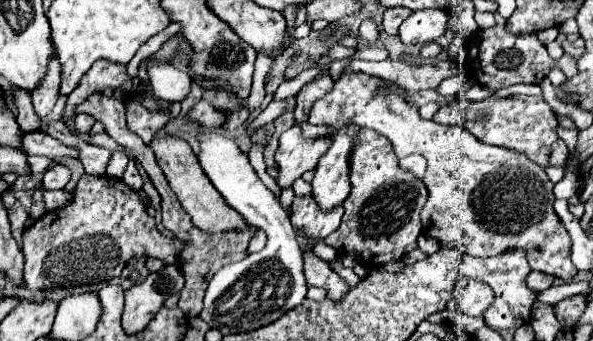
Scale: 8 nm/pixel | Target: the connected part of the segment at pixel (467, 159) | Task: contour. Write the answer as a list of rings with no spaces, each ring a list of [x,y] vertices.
[[[344,73],[330,93],[314,103],[308,123],[312,125],[334,125],[344,127],[346,123],[358,123],[362,127],[374,129],[380,135],[388,137],[394,145],[398,159],[420,153],[426,157],[428,167],[424,175],[424,185],[428,189],[428,201],[422,209],[422,231],[426,237],[436,239],[442,245],[450,245],[460,249],[466,255],[474,257],[490,257],[498,255],[506,249],[522,247],[526,249],[528,263],[536,271],[544,271],[550,275],[558,275],[562,279],[572,279],[576,275],[576,267],[570,263],[570,235],[562,227],[552,203],[554,203],[554,183],[548,179],[546,171],[530,161],[526,155],[518,151],[510,151],[506,147],[486,145],[464,127],[454,125],[438,125],[434,121],[426,121],[418,117],[418,109],[404,95],[396,93],[378,93],[380,79],[366,73]]]

